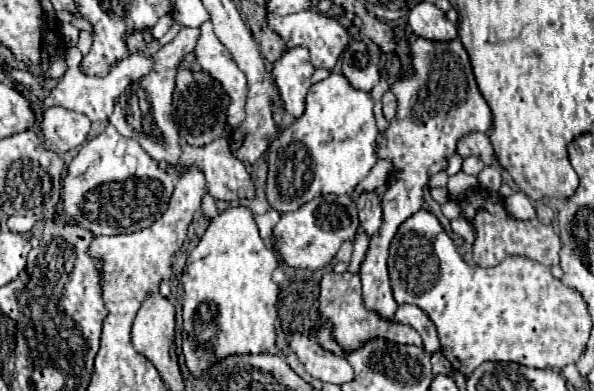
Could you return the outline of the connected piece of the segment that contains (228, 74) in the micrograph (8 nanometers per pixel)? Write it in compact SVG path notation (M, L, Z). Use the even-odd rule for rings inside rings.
M205 21L199 27L201 35L195 45L195 57L201 69L221 83L223 91L229 95L227 107L227 123L235 129L243 121L243 103L247 97L247 79L243 71L231 59L231 53L223 47L223 43L215 37L211 21Z

